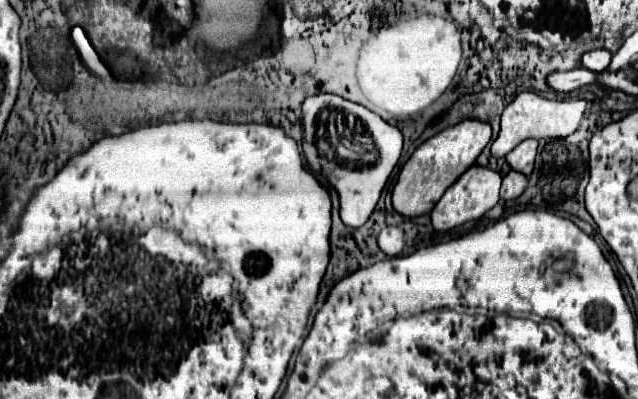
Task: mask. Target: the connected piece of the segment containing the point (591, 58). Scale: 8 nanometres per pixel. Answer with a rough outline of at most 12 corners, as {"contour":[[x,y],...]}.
{"contour":[[606,49],[588,51],[580,57],[580,67],[604,71],[612,53]]}

